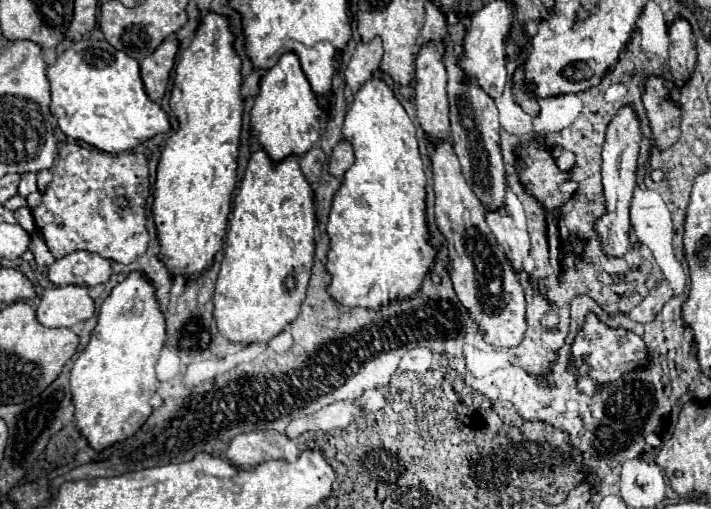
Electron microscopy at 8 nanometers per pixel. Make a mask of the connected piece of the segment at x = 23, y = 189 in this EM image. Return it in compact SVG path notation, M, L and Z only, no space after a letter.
M24 174L22 176L22 180L20 180L20 184L18 184L18 196L28 196L28 194L32 194L32 192L36 192L38 188L36 188L36 174Z

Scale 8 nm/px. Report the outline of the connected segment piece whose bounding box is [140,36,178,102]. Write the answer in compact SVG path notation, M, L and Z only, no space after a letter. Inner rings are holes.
M168 36L140 64L142 82L144 82L144 88L146 88L146 94L152 102L160 102L164 92L166 92L166 84L168 84L168 78L170 78L170 70L174 66L176 52L178 52L178 40L174 36Z

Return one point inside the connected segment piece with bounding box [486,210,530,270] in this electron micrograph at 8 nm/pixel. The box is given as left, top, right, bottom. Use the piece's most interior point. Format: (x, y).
(515, 244)

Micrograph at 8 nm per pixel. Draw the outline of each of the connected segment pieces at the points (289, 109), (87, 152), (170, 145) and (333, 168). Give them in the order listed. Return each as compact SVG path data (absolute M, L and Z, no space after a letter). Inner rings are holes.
M284 52L278 58L278 62L262 74L260 92L250 112L252 130L258 132L258 144L268 152L268 156L274 162L290 154L302 156L316 144L320 136L322 114L324 106L320 102L320 96L312 90L310 82L306 80L298 56L294 52Z
M72 142L60 148L52 174L54 180L42 194L40 206L31 212L38 232L54 258L88 250L106 260L130 264L146 252L146 200L150 196L150 180L144 154L106 154Z
M212 10L206 12L200 18L192 44L180 54L174 68L170 108L178 118L178 130L166 140L156 172L152 210L162 246L158 258L172 274L194 276L204 272L224 244L232 192L238 180L236 168L244 110L240 68L242 60L234 48L230 18Z
M342 140L334 146L334 152L332 152L332 158L330 158L330 168L328 172L336 178L344 178L344 172L354 164L354 152L352 152L352 146L350 142Z

